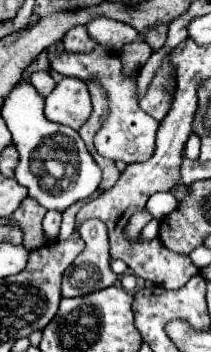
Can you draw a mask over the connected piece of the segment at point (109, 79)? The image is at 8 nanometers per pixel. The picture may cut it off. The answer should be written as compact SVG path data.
M96 46L92 52L62 52L50 62L50 68L62 76L74 76L82 82L94 80L106 92L108 100L108 116L102 122L102 128L94 136L94 146L100 156L114 160L114 162L146 162L156 148L156 130L158 122L146 114L138 104L138 90L136 90L136 74L124 76L124 68L118 54L108 54L108 50L100 50Z

